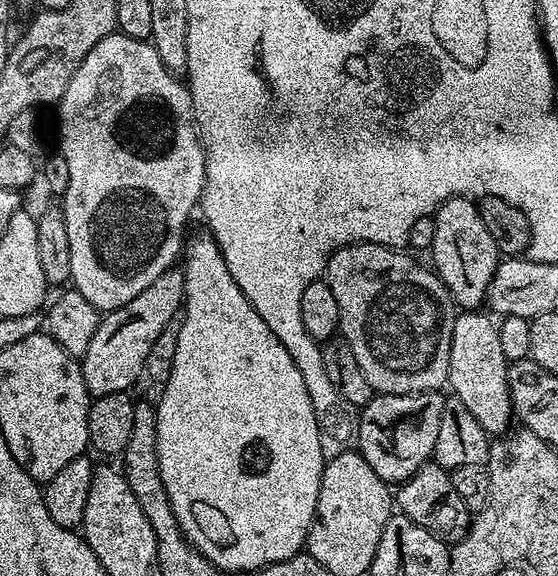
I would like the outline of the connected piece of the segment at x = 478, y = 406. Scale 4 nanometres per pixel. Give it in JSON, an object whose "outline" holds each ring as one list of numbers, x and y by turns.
{"outline":[[464,310,459,313,452,327,452,341,450,342,450,370,448,371,447,387,452,388,451,395,478,418,478,426,487,432,489,437,496,438,509,431,513,423,512,399,508,393,508,365,509,361,502,354,502,342,498,338,498,324,491,315,483,316,480,310]]}

